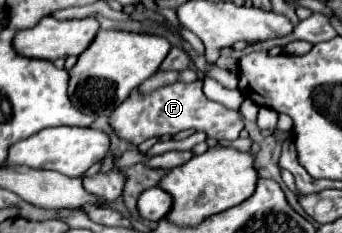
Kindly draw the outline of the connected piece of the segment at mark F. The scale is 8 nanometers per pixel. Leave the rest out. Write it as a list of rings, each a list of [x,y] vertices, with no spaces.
[[[196,80],[190,84],[174,82],[174,84],[168,84],[164,88],[148,92],[148,94],[142,94],[136,88],[134,92],[130,92],[130,96],[118,108],[114,108],[114,112],[108,118],[108,124],[118,138],[138,146],[148,138],[154,138],[154,136],[158,138],[164,134],[172,136],[180,130],[204,132],[206,136],[216,138],[216,140],[220,140],[220,138],[236,140],[240,130],[244,128],[244,118],[240,116],[240,112],[208,100],[202,92],[202,80]]]

